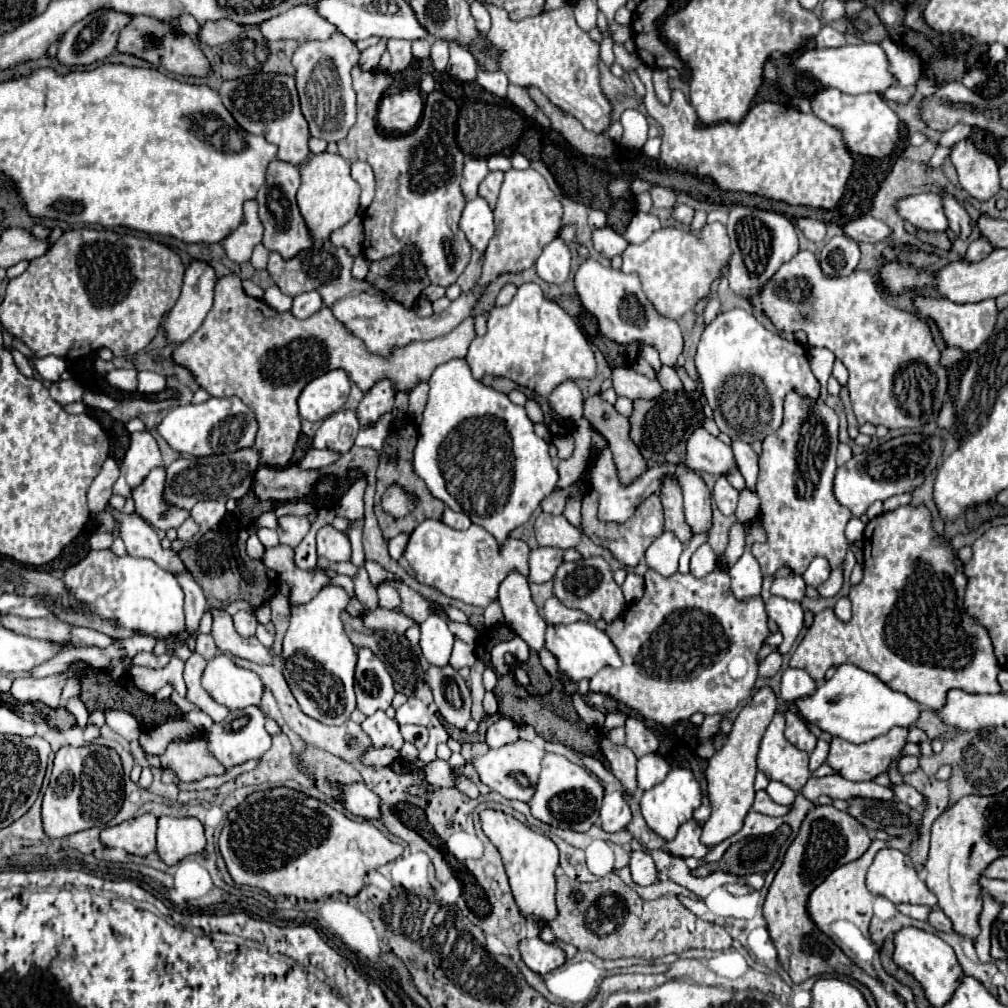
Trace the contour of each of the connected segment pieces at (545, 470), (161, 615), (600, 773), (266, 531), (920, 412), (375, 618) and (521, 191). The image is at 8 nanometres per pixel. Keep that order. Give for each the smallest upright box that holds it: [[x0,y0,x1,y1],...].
[[414,360,558,542],[62,550,184,638],[580,754,616,782],[258,528,278,548],[748,250,948,430],[364,608,418,634],[480,168,562,286]]

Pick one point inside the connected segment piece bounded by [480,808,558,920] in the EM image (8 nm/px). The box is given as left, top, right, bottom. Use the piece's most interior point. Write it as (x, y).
(530, 859)

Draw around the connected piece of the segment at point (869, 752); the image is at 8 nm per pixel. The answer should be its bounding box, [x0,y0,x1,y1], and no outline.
[828,726,908,782]

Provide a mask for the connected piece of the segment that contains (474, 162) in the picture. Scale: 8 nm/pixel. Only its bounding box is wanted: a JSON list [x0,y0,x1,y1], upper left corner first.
[462,158,488,200]

